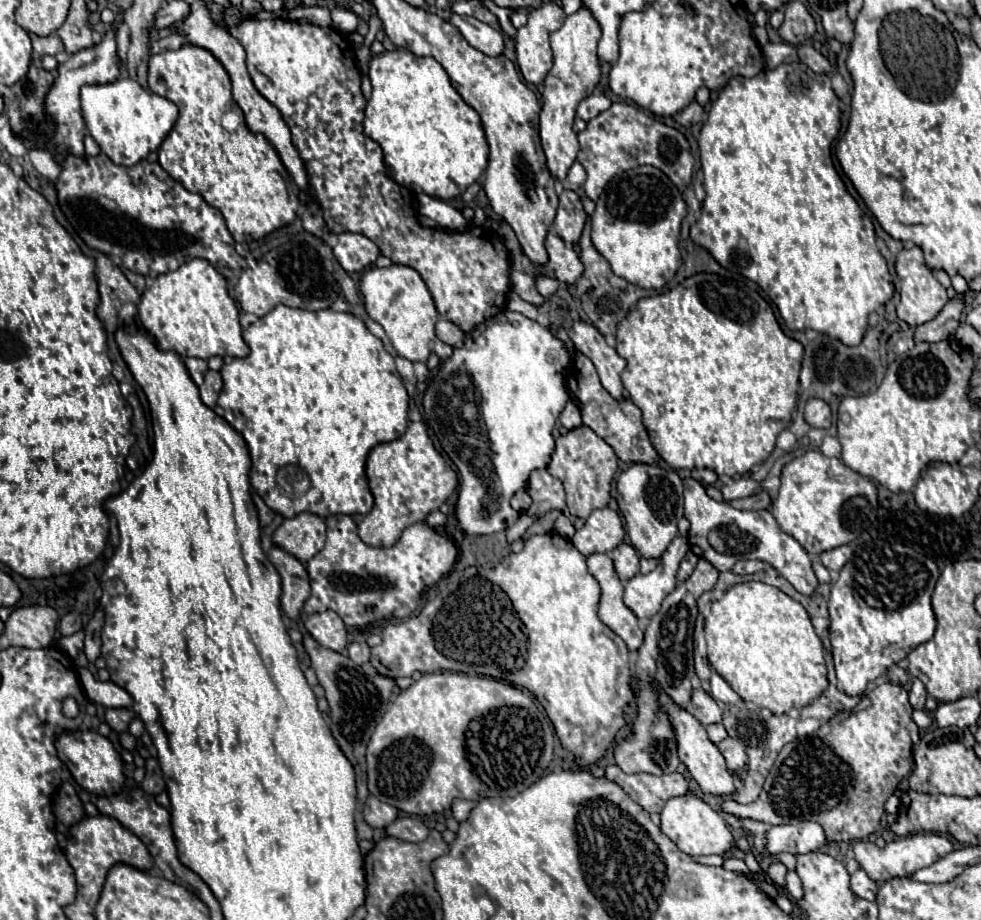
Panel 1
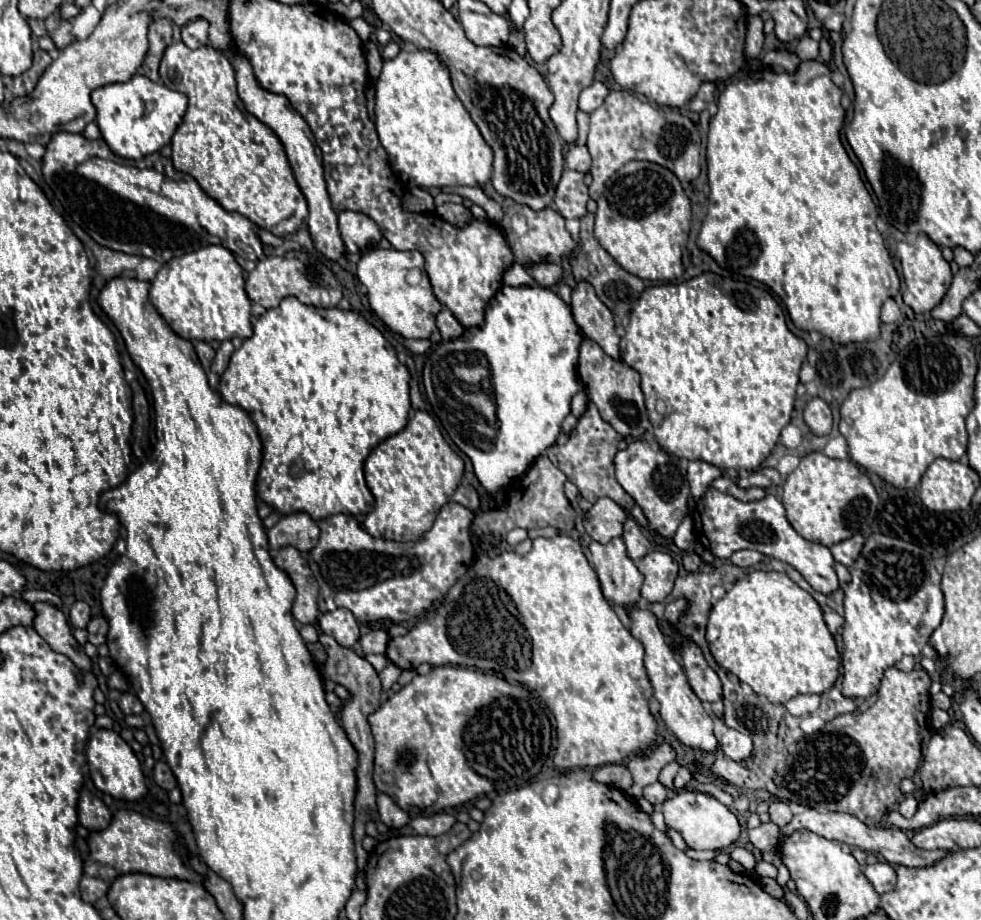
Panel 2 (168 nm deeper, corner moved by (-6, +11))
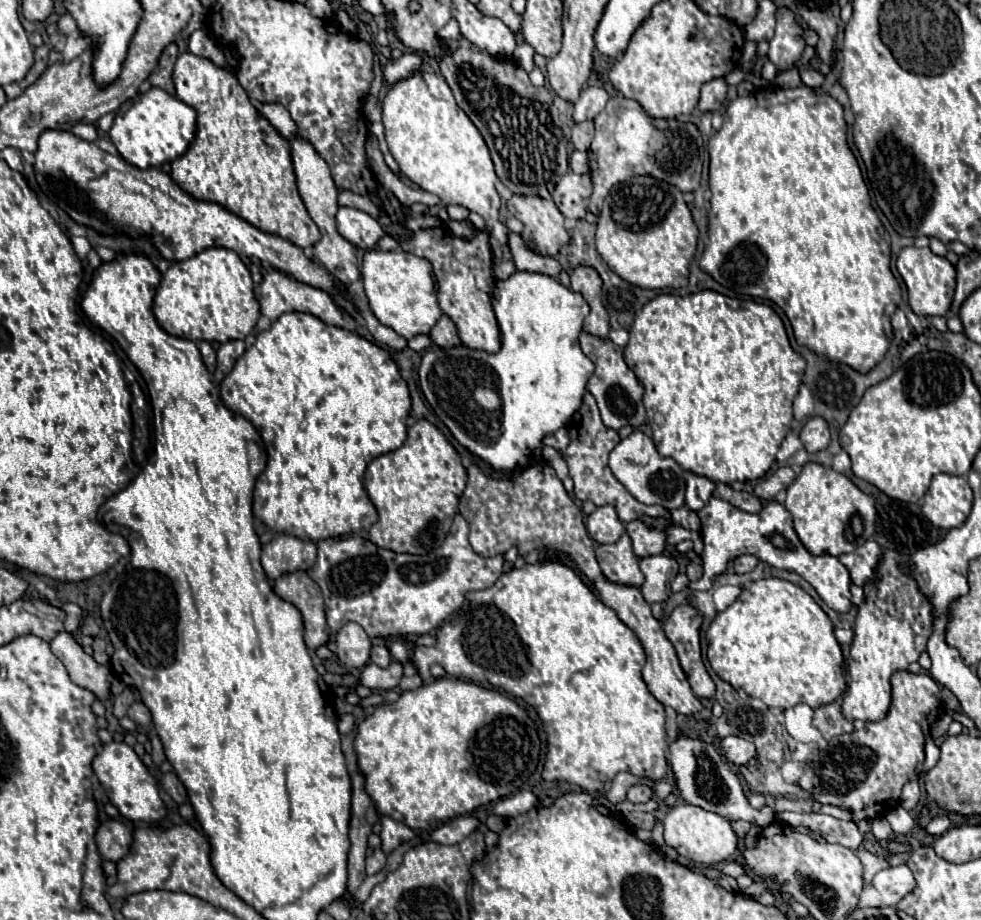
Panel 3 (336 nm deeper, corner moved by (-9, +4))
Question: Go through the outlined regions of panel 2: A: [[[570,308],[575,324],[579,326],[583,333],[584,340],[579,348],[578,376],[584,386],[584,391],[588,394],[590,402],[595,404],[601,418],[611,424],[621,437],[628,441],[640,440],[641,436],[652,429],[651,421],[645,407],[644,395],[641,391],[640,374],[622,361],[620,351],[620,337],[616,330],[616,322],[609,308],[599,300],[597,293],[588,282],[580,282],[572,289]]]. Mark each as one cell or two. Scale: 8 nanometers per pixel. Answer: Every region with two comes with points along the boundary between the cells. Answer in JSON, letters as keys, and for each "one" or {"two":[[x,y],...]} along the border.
{"A":{"two":[[584,337],[592,339],[608,355],[621,361]]}}

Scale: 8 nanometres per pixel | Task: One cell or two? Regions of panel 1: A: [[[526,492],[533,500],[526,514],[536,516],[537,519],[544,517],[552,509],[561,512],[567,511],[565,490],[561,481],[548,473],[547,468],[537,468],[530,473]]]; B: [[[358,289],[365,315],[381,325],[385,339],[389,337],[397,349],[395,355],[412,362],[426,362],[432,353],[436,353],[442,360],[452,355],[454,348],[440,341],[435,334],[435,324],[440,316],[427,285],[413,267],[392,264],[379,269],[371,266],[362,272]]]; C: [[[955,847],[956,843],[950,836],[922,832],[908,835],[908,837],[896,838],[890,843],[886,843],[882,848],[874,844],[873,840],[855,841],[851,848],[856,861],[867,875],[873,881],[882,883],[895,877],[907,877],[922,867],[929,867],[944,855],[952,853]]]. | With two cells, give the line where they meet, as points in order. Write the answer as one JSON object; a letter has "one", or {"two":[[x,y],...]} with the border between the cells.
{"A":"one","B":"one","C":"one"}

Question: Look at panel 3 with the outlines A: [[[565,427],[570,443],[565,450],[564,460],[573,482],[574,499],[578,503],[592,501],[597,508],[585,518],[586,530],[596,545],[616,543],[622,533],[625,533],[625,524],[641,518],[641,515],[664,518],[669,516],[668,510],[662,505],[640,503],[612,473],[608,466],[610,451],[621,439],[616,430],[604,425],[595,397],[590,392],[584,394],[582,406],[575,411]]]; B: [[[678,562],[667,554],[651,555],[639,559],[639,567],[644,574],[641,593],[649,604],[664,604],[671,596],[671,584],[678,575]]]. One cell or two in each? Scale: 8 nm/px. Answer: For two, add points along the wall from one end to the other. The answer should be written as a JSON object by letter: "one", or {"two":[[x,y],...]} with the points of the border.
{"A":{"two":[[596,507],[603,504],[611,504],[615,509],[617,517],[624,524]]},"B":"one"}

